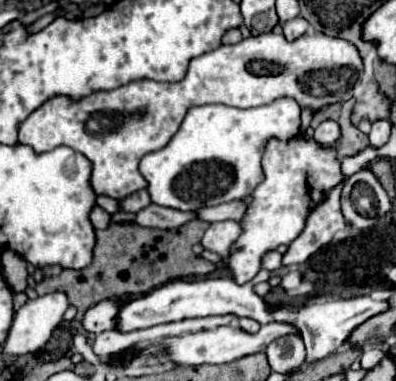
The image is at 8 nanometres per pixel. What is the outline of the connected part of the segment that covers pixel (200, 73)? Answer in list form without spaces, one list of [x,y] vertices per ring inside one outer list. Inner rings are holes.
[[[310,31],[310,35],[306,33],[298,41],[288,43],[282,35],[262,33],[258,37],[242,39],[236,45],[220,45],[210,53],[194,57],[184,79],[176,83],[142,79],[110,91],[90,93],[78,101],[66,95],[54,95],[20,125],[18,143],[30,145],[34,153],[46,153],[60,145],[72,147],[92,163],[90,185],[94,193],[120,199],[148,185],[138,171],[140,159],[150,151],[162,149],[170,141],[190,107],[222,103],[248,109],[272,103],[278,97],[294,97],[300,107],[318,111],[326,103],[350,99],[352,85],[360,71],[360,55],[354,45],[348,45],[348,41]],[[252,61],[274,63],[280,67],[280,73],[254,75],[248,71]]]

